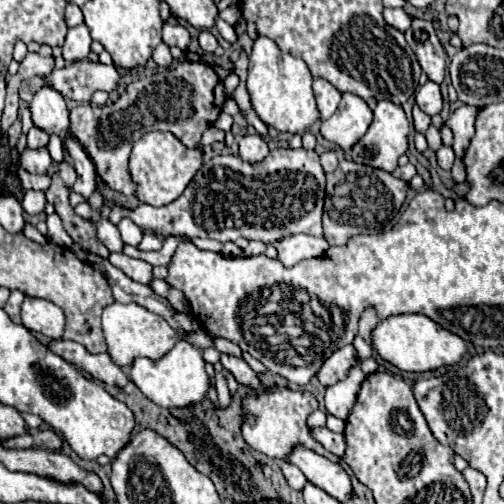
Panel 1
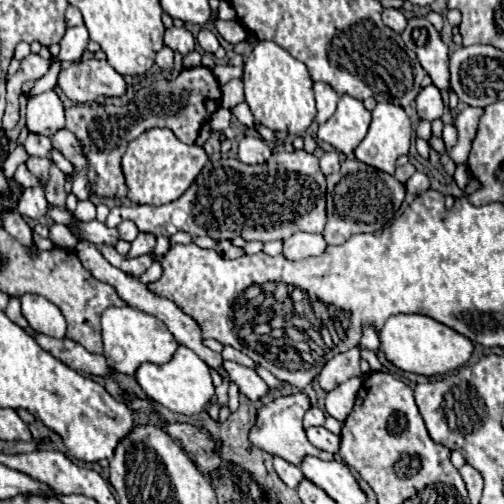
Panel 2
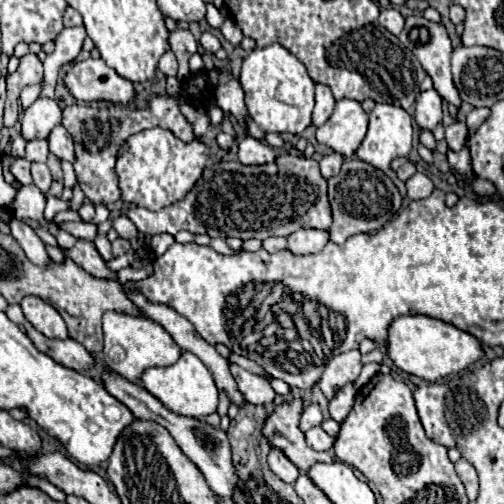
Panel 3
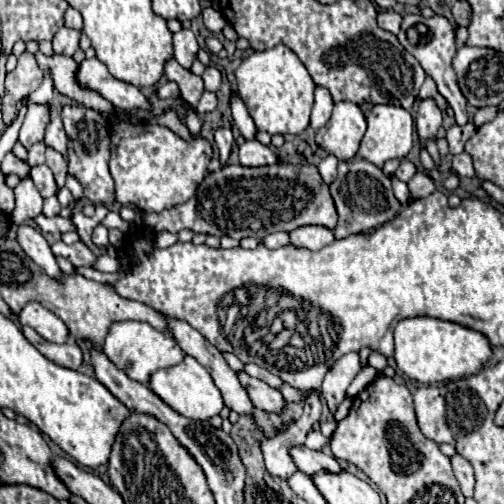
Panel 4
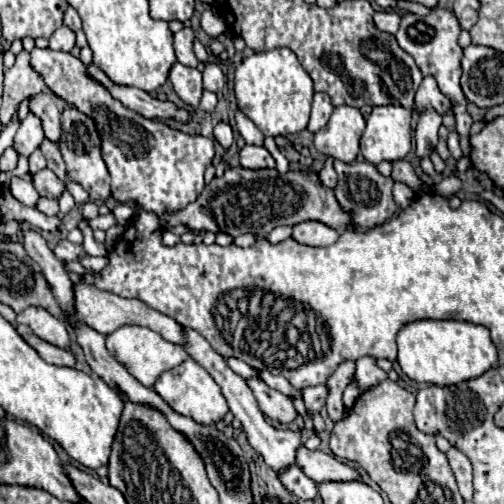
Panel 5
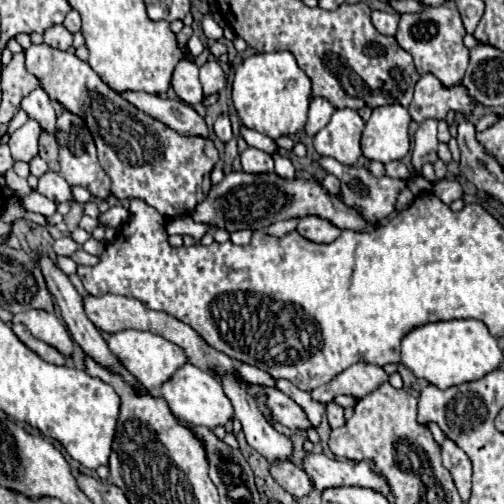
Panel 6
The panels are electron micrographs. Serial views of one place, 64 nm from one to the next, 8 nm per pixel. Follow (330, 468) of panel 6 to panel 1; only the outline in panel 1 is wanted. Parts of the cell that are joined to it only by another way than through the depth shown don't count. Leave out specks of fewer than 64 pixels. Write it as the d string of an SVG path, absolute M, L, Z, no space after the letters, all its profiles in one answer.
M278 384L266 386L260 390L252 390L242 398L242 438L254 450L264 452L270 458L284 458L292 450L292 444L304 444L314 452L326 456L332 462L340 462L338 456L328 452L320 442L316 442L306 424L308 416L318 408L318 400L306 390L290 390Z

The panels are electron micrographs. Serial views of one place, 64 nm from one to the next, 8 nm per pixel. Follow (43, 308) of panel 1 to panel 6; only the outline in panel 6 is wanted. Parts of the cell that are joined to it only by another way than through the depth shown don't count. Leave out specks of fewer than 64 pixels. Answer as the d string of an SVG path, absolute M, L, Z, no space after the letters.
M26 310L22 314L15 314L12 324L21 323L28 326L28 330L42 342L54 346L56 350L60 350L64 356L70 358L74 342L66 330L66 326L50 312L46 310Z

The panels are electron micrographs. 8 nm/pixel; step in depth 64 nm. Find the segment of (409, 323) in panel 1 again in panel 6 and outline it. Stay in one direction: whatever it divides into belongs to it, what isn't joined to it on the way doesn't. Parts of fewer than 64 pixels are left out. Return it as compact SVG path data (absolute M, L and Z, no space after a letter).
M446 320L430 322L418 328L412 328L402 338L402 356L400 362L416 376L424 378L438 388L450 388L462 382L478 380L484 374L492 372L502 362L502 350L498 340L490 336L488 328L480 320Z

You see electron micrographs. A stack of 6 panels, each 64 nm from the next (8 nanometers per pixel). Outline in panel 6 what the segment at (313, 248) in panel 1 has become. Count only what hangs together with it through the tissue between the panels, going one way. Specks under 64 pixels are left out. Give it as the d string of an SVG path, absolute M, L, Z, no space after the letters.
M318 216L300 218L296 230L298 230L300 236L304 236L306 240L316 242L316 244L330 244L330 242L334 242L334 240L340 236L340 232L342 232L340 228L332 226L328 220L322 220L322 218L318 218Z

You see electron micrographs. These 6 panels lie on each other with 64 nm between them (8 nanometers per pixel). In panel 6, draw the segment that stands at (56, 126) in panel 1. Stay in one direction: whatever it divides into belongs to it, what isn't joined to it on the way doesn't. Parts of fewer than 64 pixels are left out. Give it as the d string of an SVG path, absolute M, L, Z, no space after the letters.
M28 120L22 128L18 128L12 136L10 136L10 150L14 160L24 160L30 162L36 154L38 154L38 138L40 138L40 124L36 120Z

